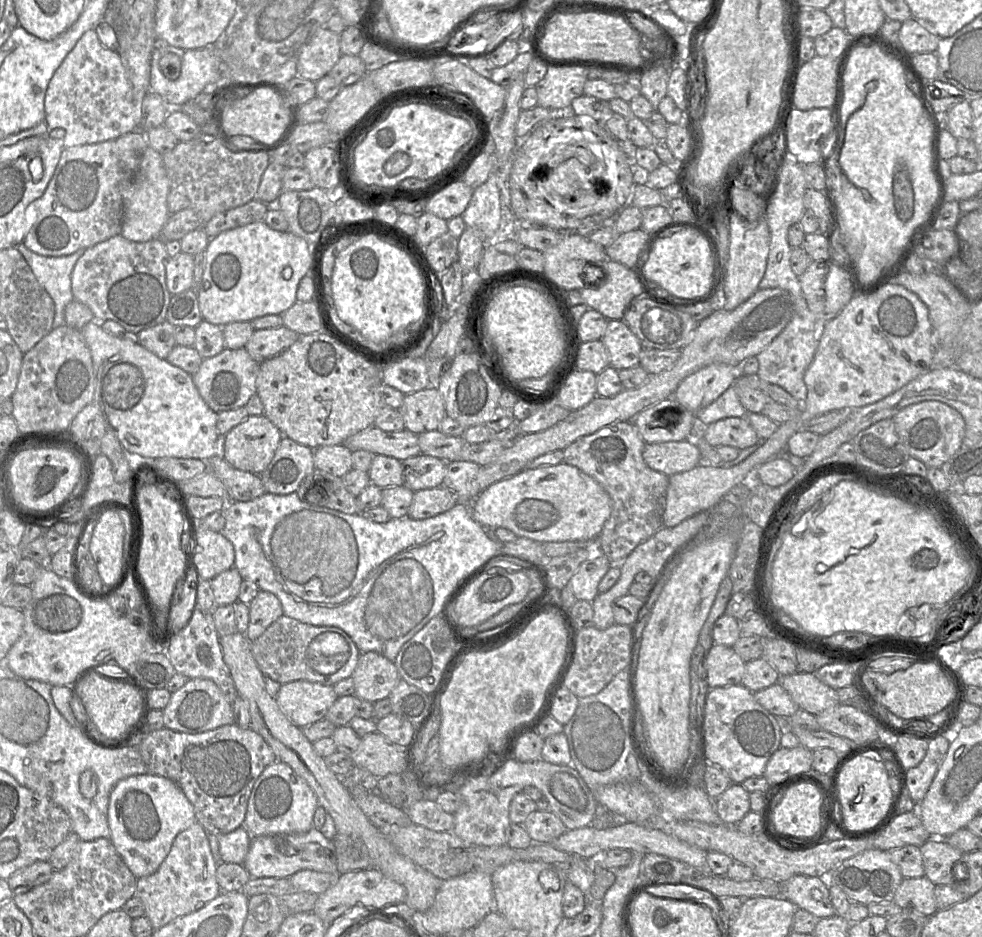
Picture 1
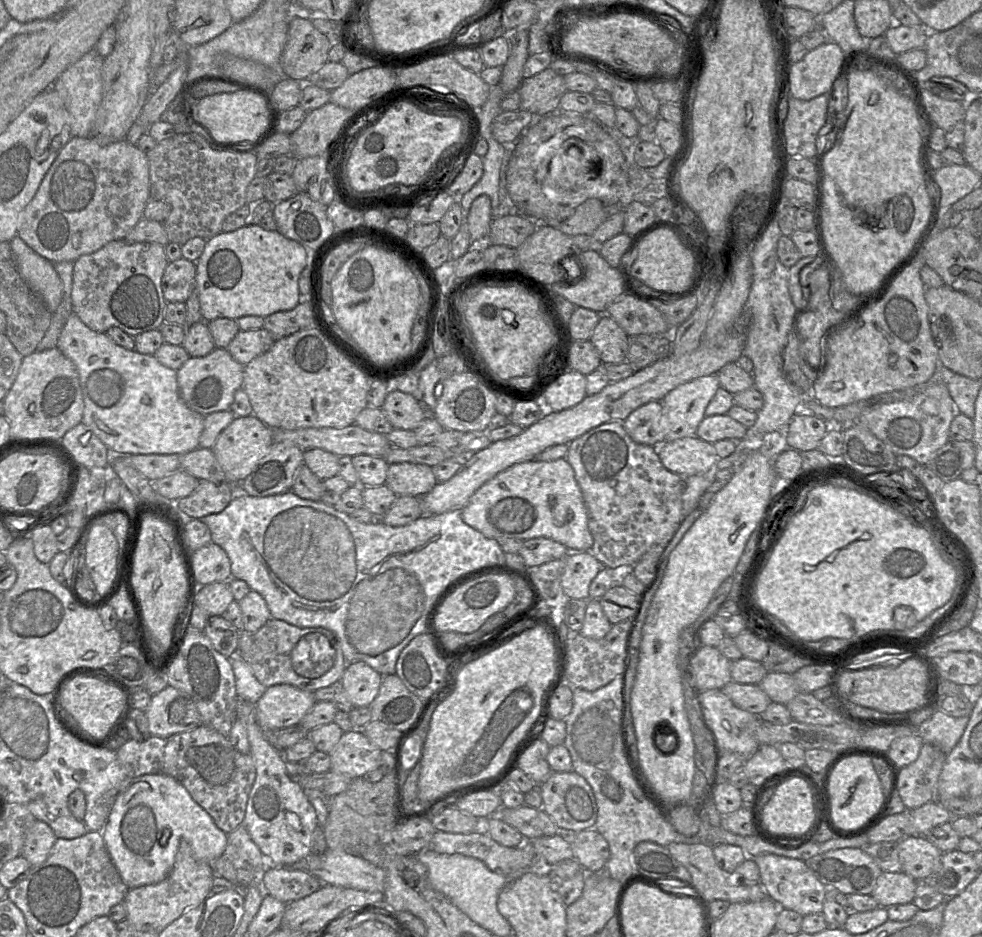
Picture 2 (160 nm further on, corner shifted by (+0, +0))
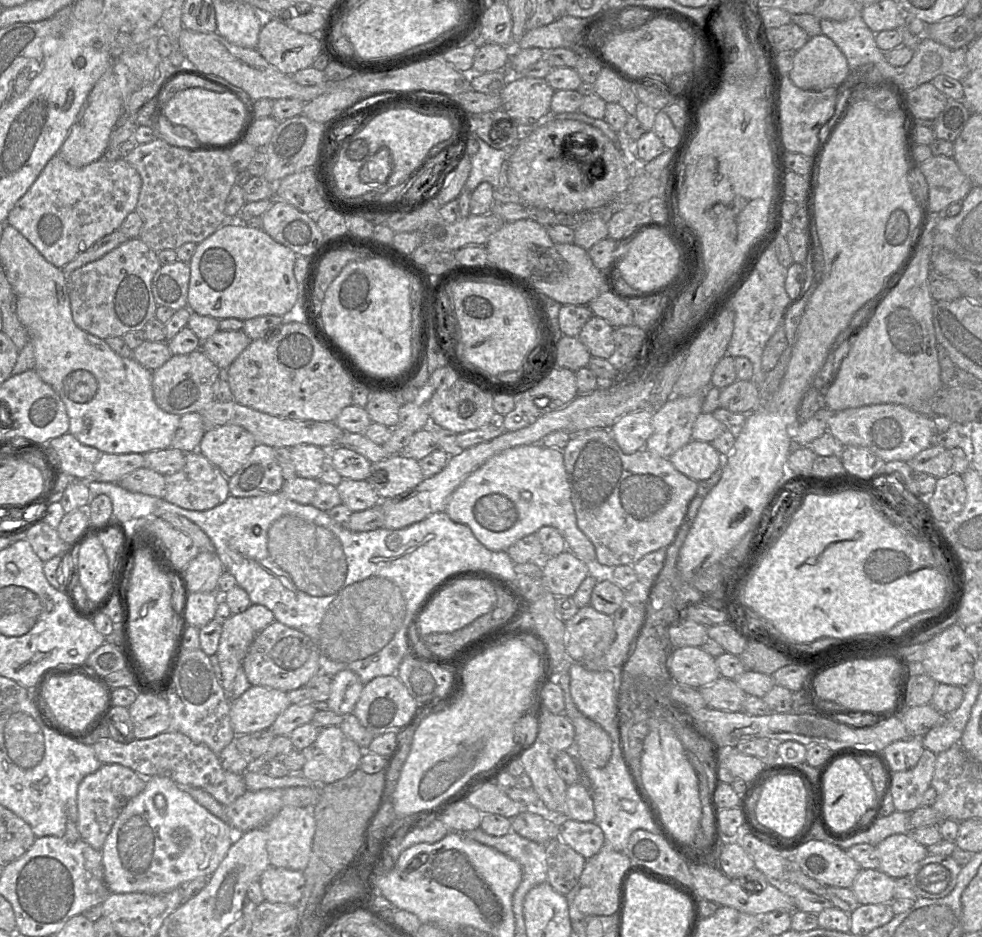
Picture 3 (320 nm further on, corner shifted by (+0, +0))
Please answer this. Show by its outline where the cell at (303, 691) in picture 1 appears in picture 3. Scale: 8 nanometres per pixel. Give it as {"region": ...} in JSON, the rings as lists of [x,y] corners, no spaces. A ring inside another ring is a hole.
{"region":[[[252,685],[230,702],[232,729],[236,736],[268,729],[290,704],[286,692]]]}

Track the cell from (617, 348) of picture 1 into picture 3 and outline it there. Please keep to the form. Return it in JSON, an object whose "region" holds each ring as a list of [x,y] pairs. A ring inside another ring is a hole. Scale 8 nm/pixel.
{"region":[[[593,315],[582,327],[578,338],[591,356],[614,360],[614,328],[603,318]]]}

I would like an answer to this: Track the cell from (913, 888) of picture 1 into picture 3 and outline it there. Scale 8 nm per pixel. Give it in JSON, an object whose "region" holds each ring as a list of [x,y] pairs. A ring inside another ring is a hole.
{"region":[[[861,869],[851,890],[859,905],[891,903],[894,900],[895,879],[878,869]]]}

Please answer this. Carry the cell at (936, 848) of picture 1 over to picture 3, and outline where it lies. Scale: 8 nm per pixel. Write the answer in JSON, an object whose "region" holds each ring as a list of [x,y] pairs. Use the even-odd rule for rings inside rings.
{"region":[[[894,834],[876,845],[880,865],[878,870],[893,879],[906,877],[912,866],[926,858],[927,847],[908,834]]]}

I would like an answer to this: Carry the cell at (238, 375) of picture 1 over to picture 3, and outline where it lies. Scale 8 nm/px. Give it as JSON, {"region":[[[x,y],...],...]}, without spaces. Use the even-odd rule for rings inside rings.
{"region":[[[201,350],[172,355],[161,367],[152,371],[152,387],[156,404],[164,411],[177,415],[198,412],[216,401],[214,384],[223,374]]]}

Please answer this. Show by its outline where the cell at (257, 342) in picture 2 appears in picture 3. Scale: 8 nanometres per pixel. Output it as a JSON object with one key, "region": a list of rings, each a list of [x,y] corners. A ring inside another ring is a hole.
{"region":[[[242,329],[218,330],[202,341],[200,349],[216,366],[226,370],[251,341]]]}

